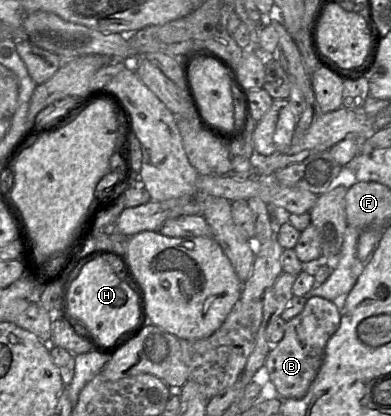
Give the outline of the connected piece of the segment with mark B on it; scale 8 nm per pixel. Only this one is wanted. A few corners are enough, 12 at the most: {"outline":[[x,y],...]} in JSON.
{"outline":[[319,296],[286,322],[265,361],[282,399],[304,397],[338,330]]}

